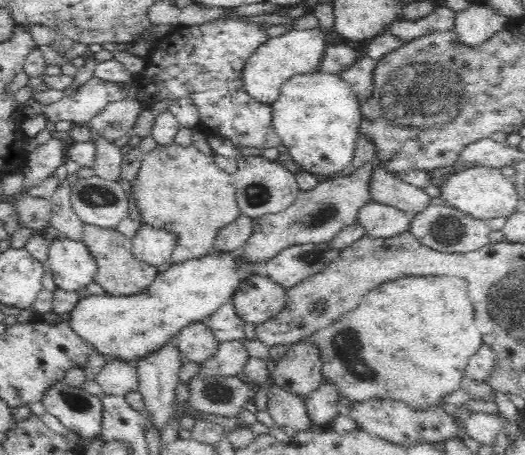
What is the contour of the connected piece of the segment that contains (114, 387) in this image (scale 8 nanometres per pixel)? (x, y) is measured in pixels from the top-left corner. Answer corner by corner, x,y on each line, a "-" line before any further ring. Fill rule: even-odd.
112,359
96,375
95,381
106,395
126,396
139,390
139,378
135,362

